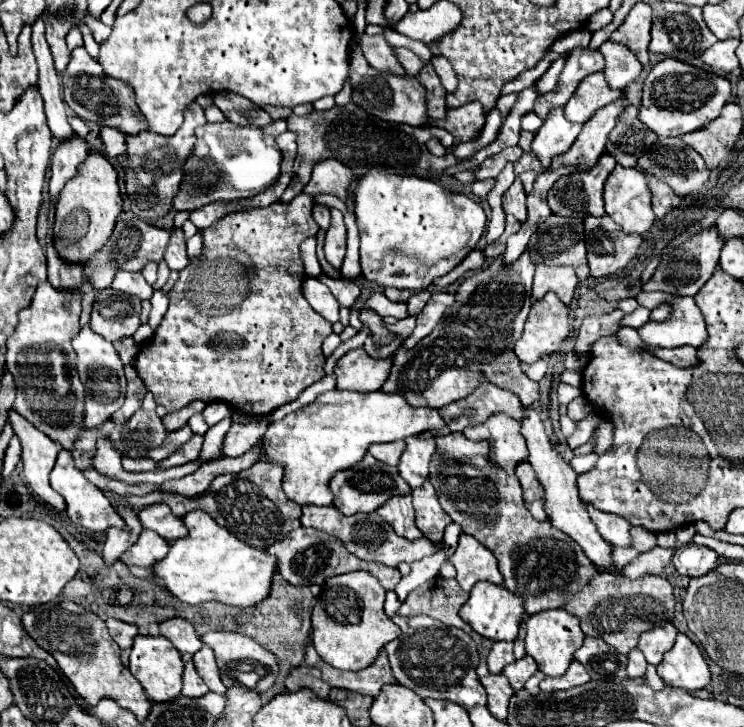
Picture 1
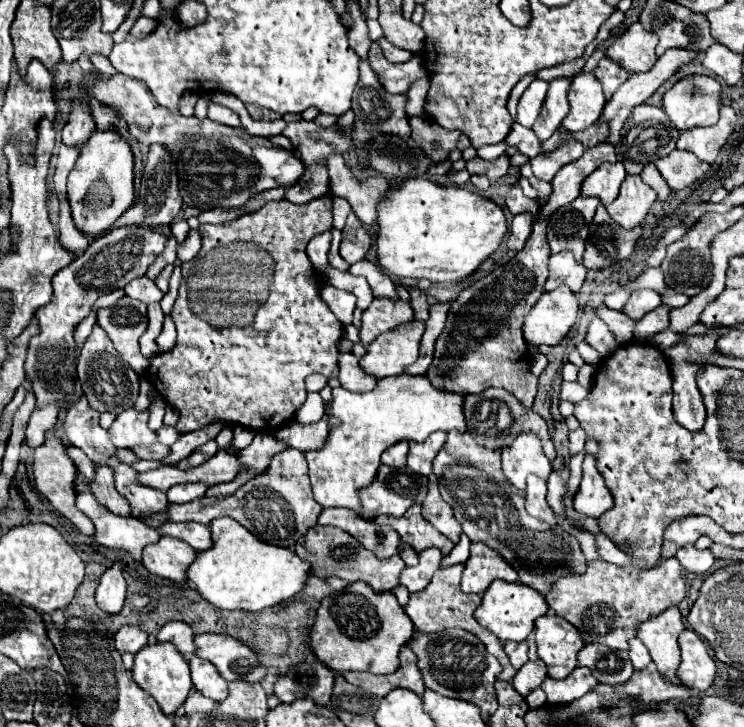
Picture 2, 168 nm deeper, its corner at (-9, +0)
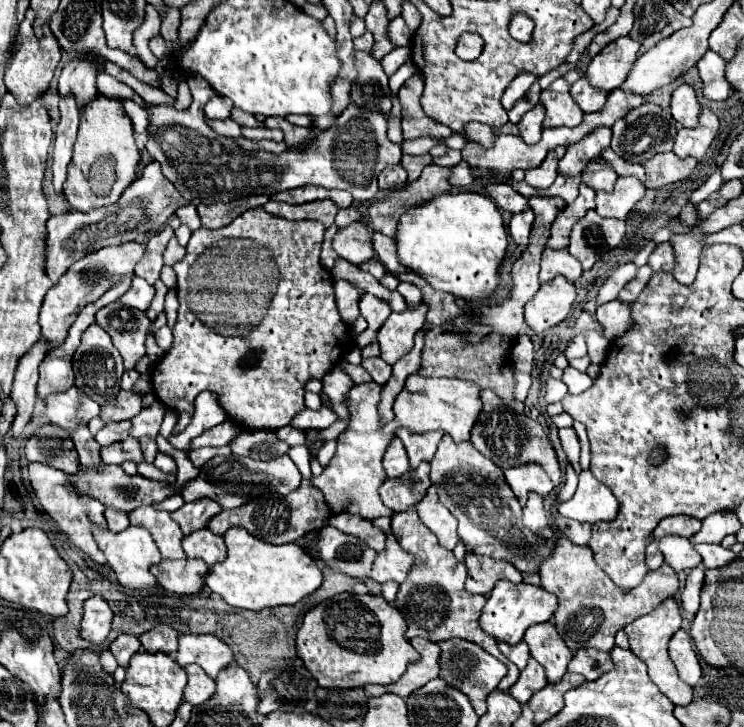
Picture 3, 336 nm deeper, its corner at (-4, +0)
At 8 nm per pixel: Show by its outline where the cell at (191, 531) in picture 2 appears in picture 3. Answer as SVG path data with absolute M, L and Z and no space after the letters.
M197 530L191 536L183 538L183 550L189 558L201 558L209 566L215 566L225 560L227 548L221 536L215 536L211 530Z

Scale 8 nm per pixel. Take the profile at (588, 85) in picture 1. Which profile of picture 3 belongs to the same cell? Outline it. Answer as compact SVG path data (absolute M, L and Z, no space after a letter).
M559 78L547 90L541 92L539 104L545 108L543 128L559 128L559 126L577 126L583 120L581 108L569 94L569 84Z

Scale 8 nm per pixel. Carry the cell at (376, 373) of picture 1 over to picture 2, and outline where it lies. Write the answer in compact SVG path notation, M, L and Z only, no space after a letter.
M410 320L380 334L372 344L366 346L366 354L360 356L362 370L376 380L404 374L404 368L414 364L418 356L422 332L424 324Z

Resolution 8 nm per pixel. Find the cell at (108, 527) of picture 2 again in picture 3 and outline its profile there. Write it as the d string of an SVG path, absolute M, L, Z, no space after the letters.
M133 526L133 528L127 528L125 532L119 532L119 534L115 534L111 530L95 528L95 540L97 540L99 548L103 550L103 554L107 556L107 564L111 566L111 570L117 576L117 582L123 588L127 588L127 590L153 590L159 586L157 578L149 572L149 568L159 564L161 554L157 550L157 544L153 542L151 534L145 528Z

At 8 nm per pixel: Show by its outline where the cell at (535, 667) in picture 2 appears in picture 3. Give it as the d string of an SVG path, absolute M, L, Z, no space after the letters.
M529 658L527 666L521 670L521 676L519 676L519 680L511 686L509 694L511 694L517 702L525 704L525 702L531 700L531 696L533 696L535 692L539 692L541 688L545 688L545 684L547 684L547 678L545 678L543 666L541 666L537 660Z

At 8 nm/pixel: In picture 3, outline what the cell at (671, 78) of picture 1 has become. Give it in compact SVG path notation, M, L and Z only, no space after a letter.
M689 84L679 86L671 98L673 118L681 122L685 128L693 128L693 124L699 122L699 112L701 112L701 106L695 98L695 90Z

